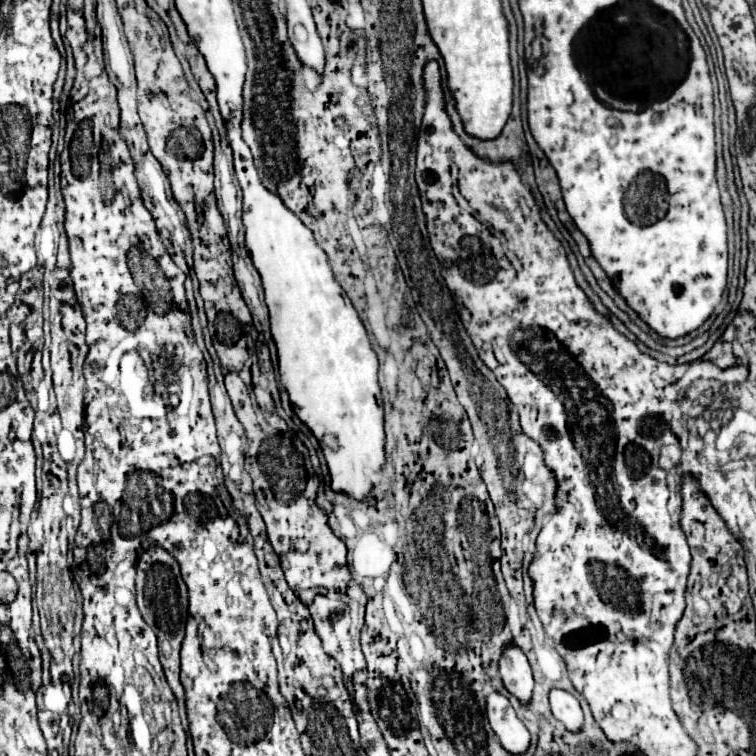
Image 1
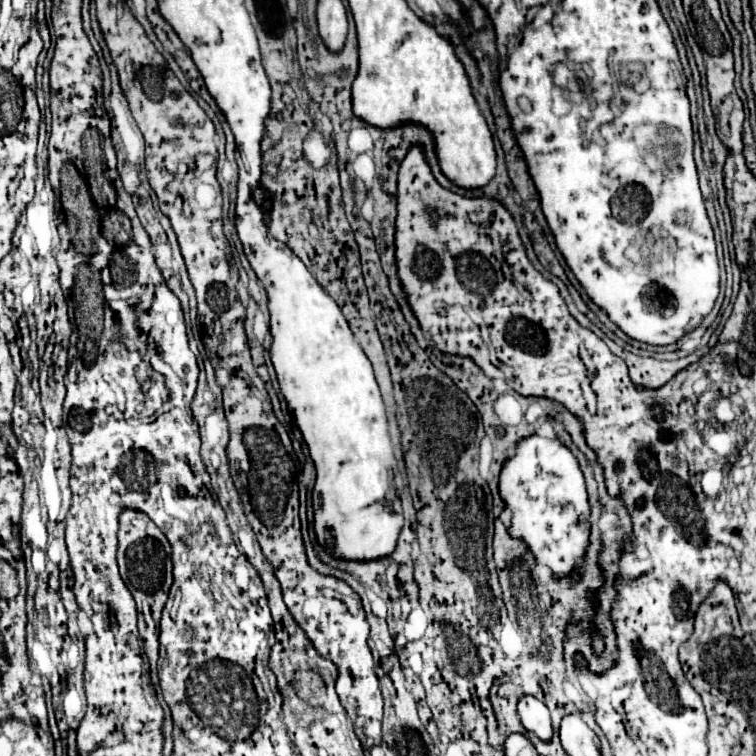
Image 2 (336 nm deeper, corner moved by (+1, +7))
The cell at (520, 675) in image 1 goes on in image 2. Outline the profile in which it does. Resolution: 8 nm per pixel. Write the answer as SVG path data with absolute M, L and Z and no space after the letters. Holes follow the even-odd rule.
M523 697L519 701L519 717L523 727L537 735L543 743L549 743L553 737L553 727L551 727L551 717L549 717L549 709L545 707L545 703L541 703L535 697Z

